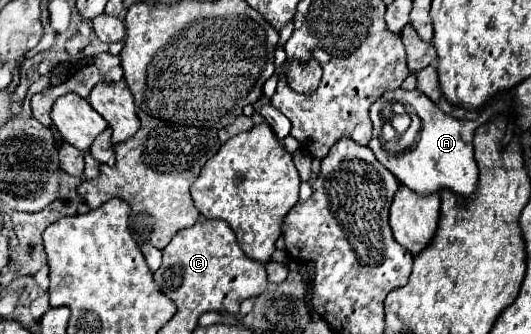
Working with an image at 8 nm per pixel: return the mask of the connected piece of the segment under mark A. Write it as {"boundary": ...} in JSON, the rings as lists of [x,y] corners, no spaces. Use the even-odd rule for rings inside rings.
{"boundary":[[[402,88],[394,90],[394,92],[386,92],[382,98],[378,98],[370,108],[370,118],[374,124],[374,130],[372,130],[368,148],[374,152],[376,160],[398,178],[400,184],[408,186],[418,196],[430,196],[438,190],[450,190],[452,194],[458,194],[464,198],[470,198],[474,194],[476,184],[478,184],[478,168],[476,168],[474,154],[472,154],[472,136],[474,136],[474,130],[478,128],[478,122],[452,118],[452,116],[444,114],[434,102],[430,102],[430,98],[426,98],[422,92],[418,92],[418,90],[408,92]],[[386,102],[402,102],[406,108],[412,108],[412,112],[416,112],[422,120],[418,144],[414,144],[404,154],[388,154],[382,148],[380,130],[384,124],[382,108]]]}

